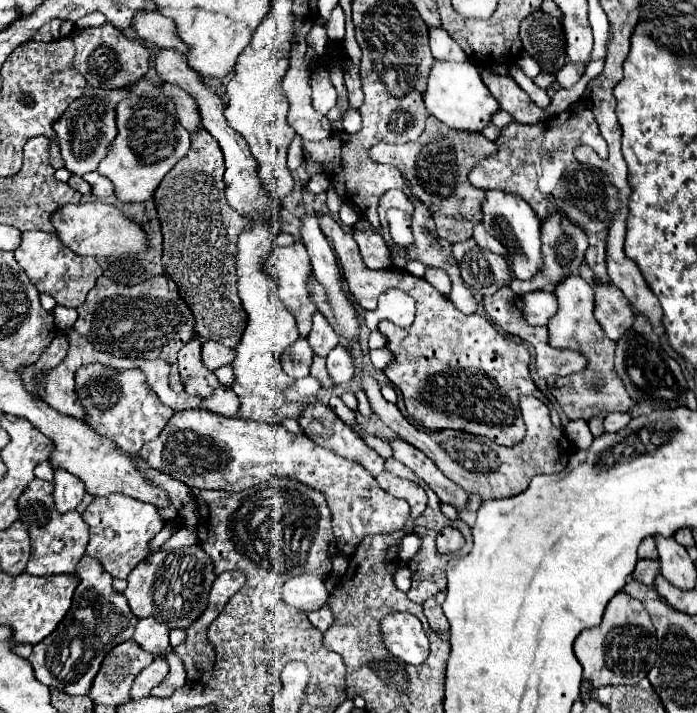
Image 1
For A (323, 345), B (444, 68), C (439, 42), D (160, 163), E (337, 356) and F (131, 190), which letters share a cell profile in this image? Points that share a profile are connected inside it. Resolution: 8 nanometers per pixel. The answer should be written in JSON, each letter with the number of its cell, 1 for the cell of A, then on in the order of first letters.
{"A":1,"B":2,"C":3,"D":4,"E":5,"F":4}

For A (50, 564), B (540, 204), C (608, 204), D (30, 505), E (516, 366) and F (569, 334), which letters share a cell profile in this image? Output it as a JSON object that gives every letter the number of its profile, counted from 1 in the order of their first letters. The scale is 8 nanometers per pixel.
{"A":1,"B":2,"C":2,"D":1,"E":3,"F":4}

